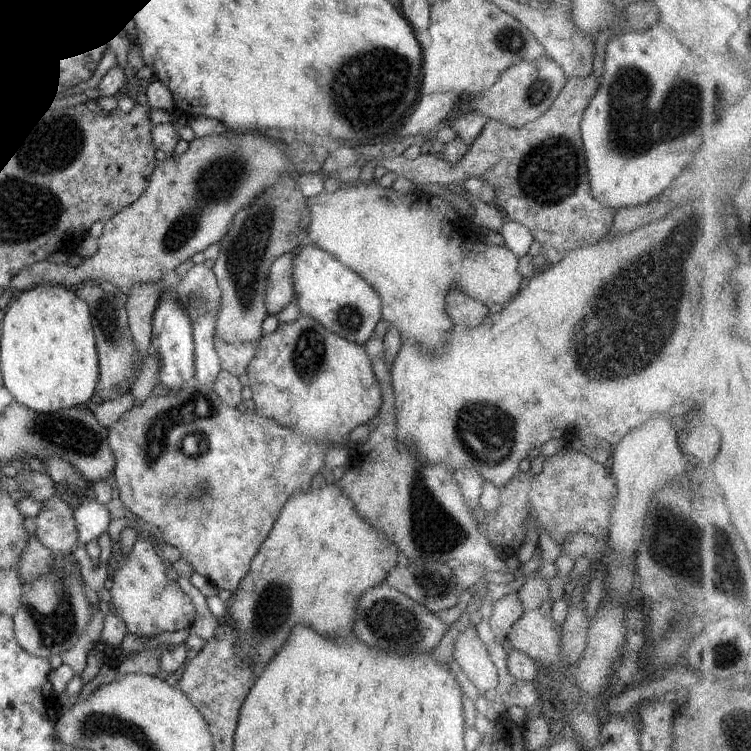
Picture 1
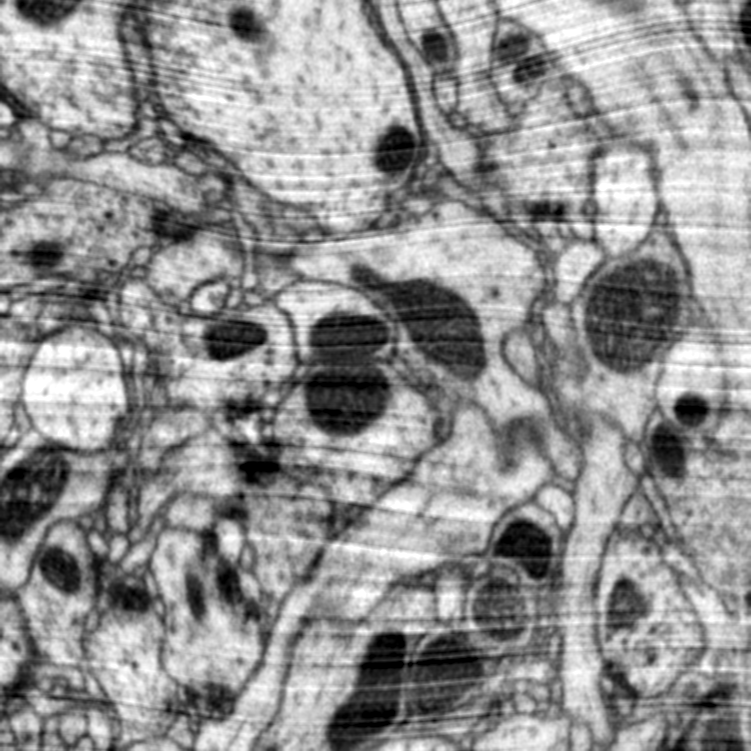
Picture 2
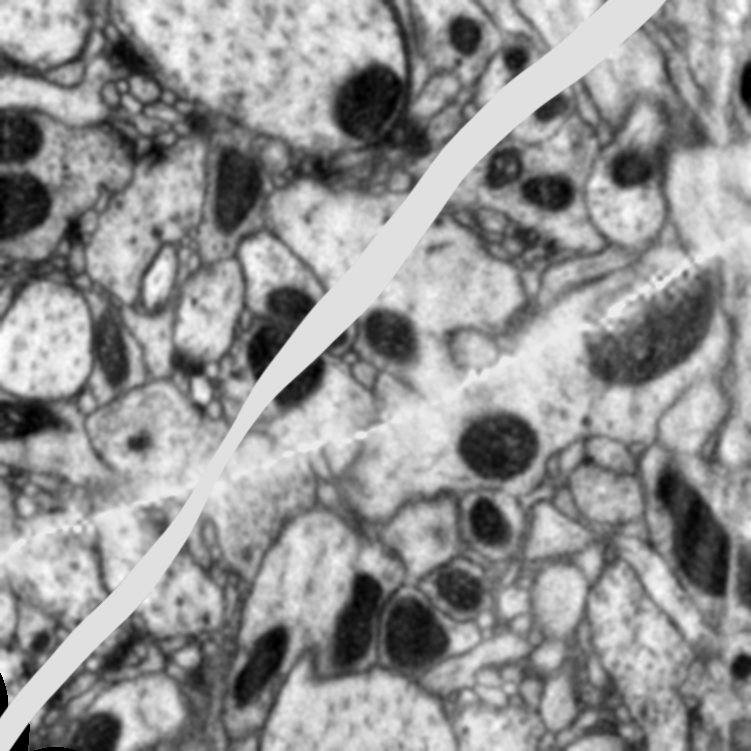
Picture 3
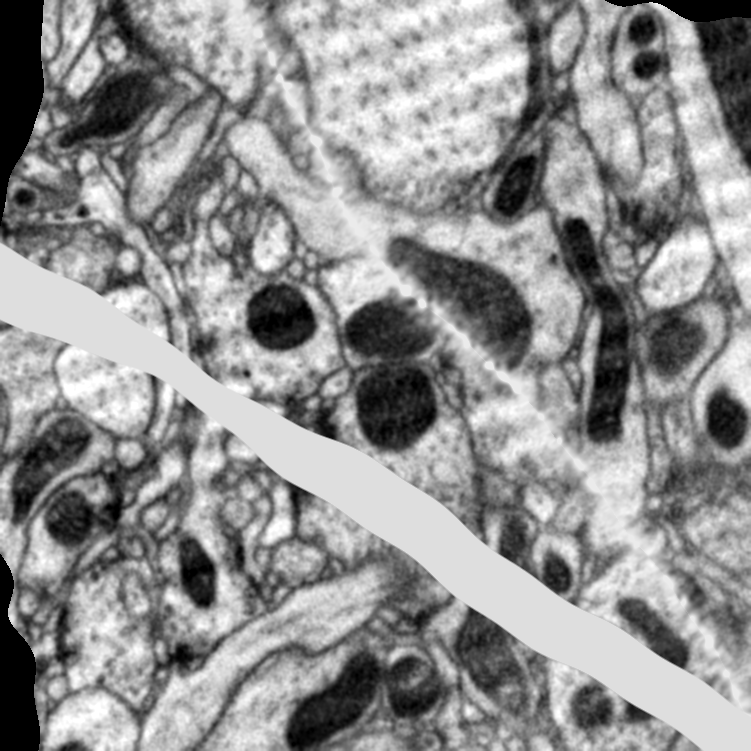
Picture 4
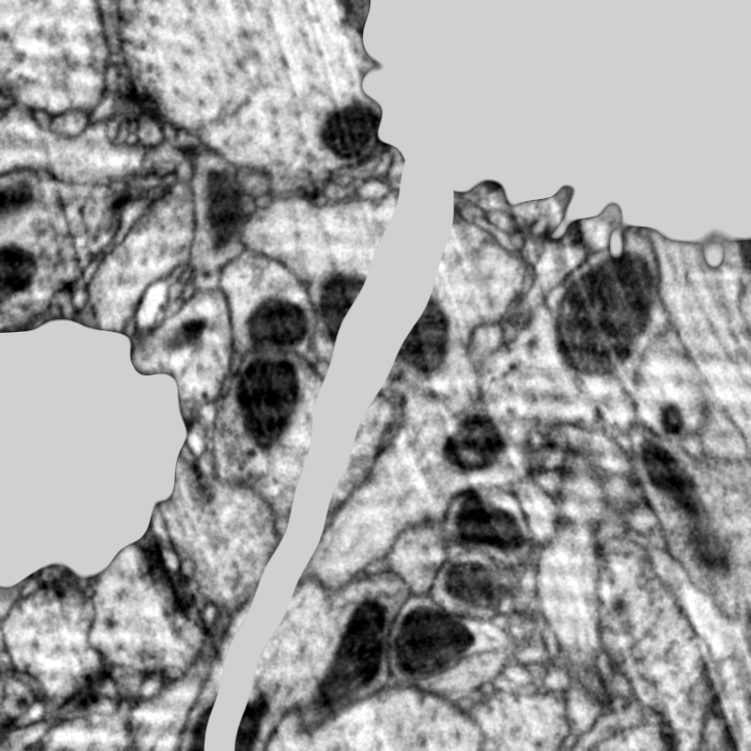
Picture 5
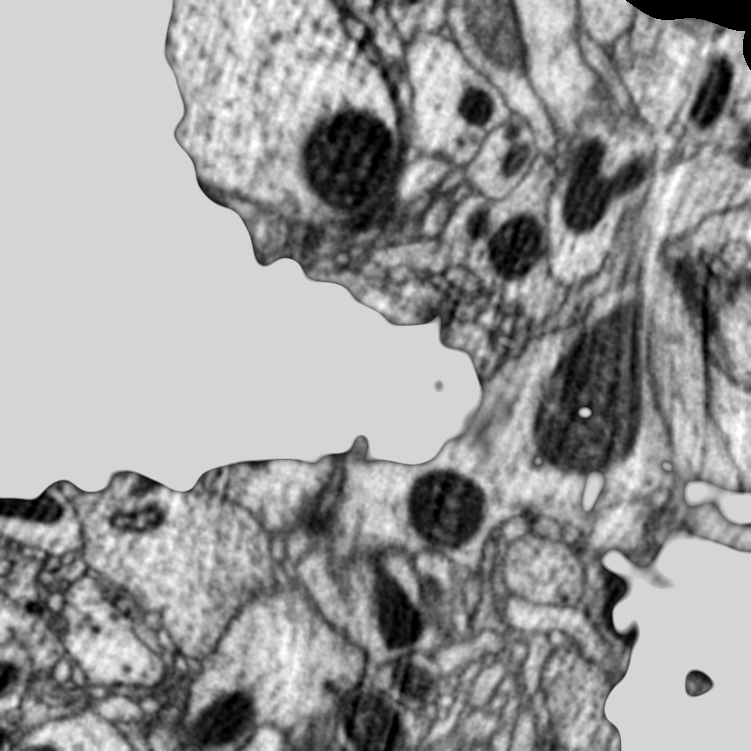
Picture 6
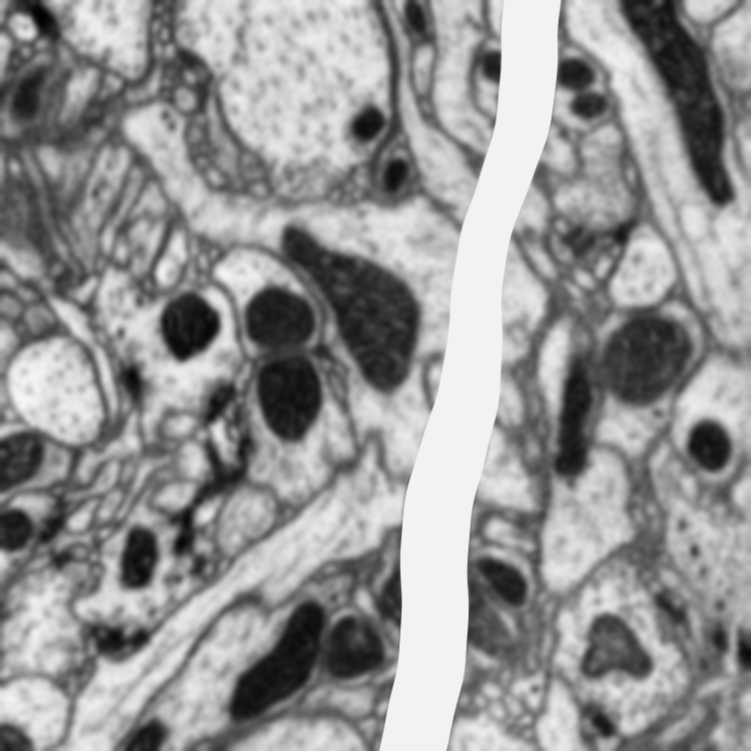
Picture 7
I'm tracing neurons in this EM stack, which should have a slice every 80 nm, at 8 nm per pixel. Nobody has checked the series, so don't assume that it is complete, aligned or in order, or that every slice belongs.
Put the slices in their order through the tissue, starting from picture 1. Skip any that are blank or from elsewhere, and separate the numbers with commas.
1, 6, 3, 5, 2, 7, 4

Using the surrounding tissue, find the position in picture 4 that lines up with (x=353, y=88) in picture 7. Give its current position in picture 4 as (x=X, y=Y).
(x=475, y=85)

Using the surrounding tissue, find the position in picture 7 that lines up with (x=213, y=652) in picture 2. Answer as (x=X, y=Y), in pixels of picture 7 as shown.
(x=137, y=604)

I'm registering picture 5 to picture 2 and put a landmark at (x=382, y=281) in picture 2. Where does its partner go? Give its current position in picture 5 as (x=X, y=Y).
(x=308, y=259)

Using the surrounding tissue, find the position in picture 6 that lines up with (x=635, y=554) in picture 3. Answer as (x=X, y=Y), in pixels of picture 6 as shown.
(x=571, y=623)

